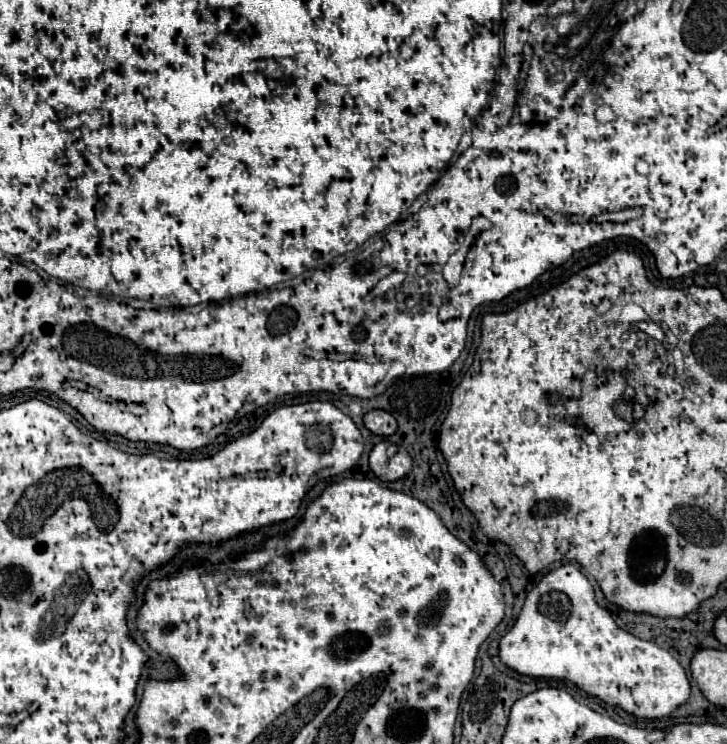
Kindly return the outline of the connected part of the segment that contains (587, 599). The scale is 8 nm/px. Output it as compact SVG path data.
M573 563L555 567L529 591L515 625L499 641L499 657L521 675L567 679L641 719L671 715L691 693L679 661L657 643L621 631L611 613L597 605L593 585Z

